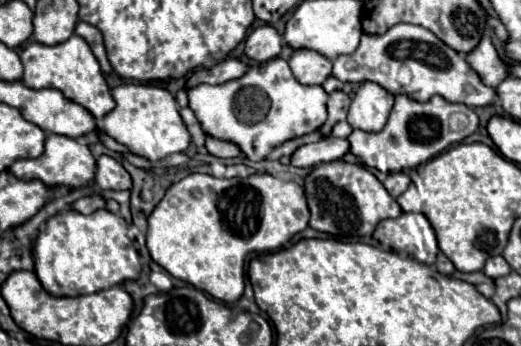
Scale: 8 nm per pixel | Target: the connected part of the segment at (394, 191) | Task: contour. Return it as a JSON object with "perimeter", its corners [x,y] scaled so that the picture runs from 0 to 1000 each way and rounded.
{"perimeter":[[[760,497],[760,503],[745,503],[745,514],[737,520],[737,543],[745,549],[745,561],[752,572],[764,572],[787,532],[787,514],[775,497]]]}

